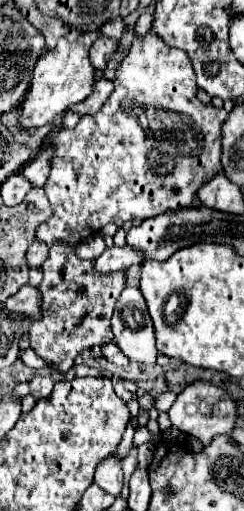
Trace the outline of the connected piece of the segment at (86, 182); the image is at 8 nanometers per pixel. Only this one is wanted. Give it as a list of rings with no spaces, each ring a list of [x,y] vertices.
[[[154,33],[142,41],[134,39],[130,53],[116,71],[114,91],[102,109],[94,115],[84,115],[72,131],[62,129],[50,139],[54,155],[44,193],[52,203],[54,217],[38,225],[36,239],[50,247],[54,243],[76,247],[82,239],[98,233],[108,223],[122,227],[126,221],[144,221],[172,209],[200,207],[196,191],[220,171],[220,127],[228,113],[198,101],[196,91],[196,77],[184,51],[164,45]]]

